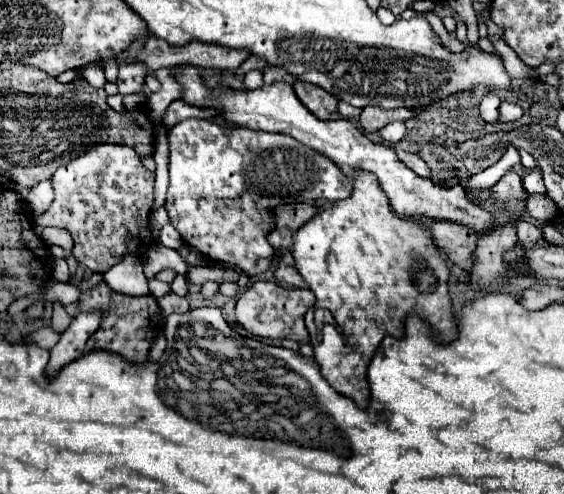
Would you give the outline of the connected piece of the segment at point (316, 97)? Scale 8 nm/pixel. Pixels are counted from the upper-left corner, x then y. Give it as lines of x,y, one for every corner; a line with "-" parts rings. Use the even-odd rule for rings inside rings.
296,82
294,92
298,100
320,120
330,120
338,112
338,100
314,84

